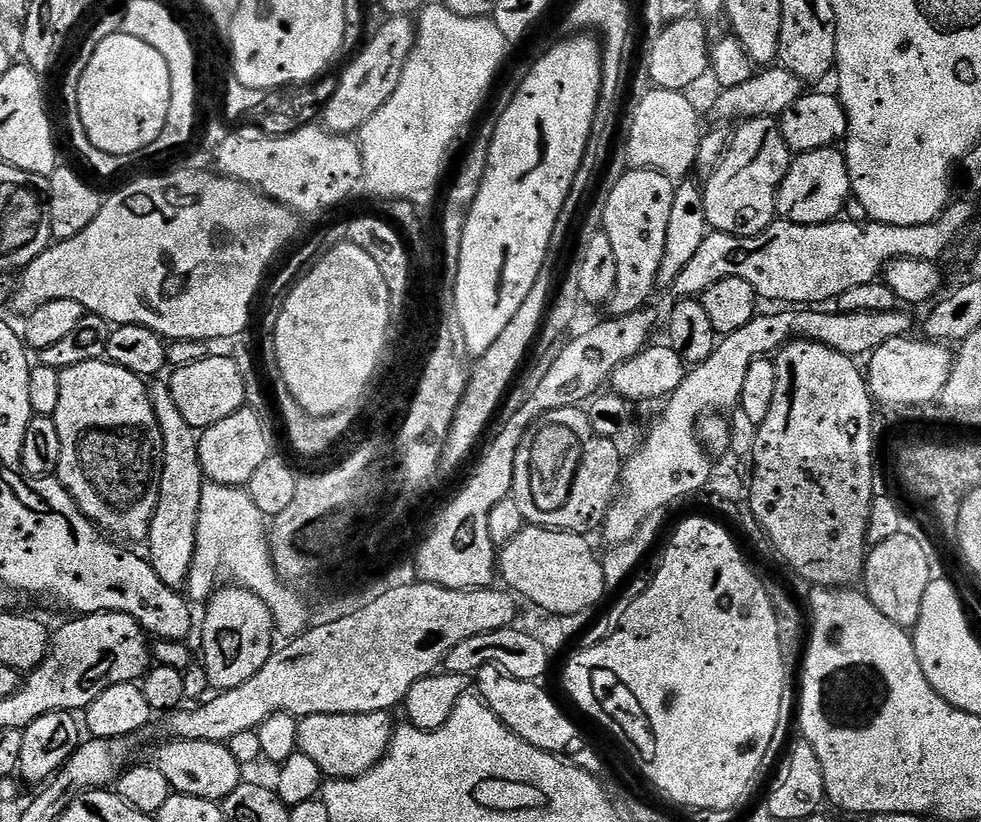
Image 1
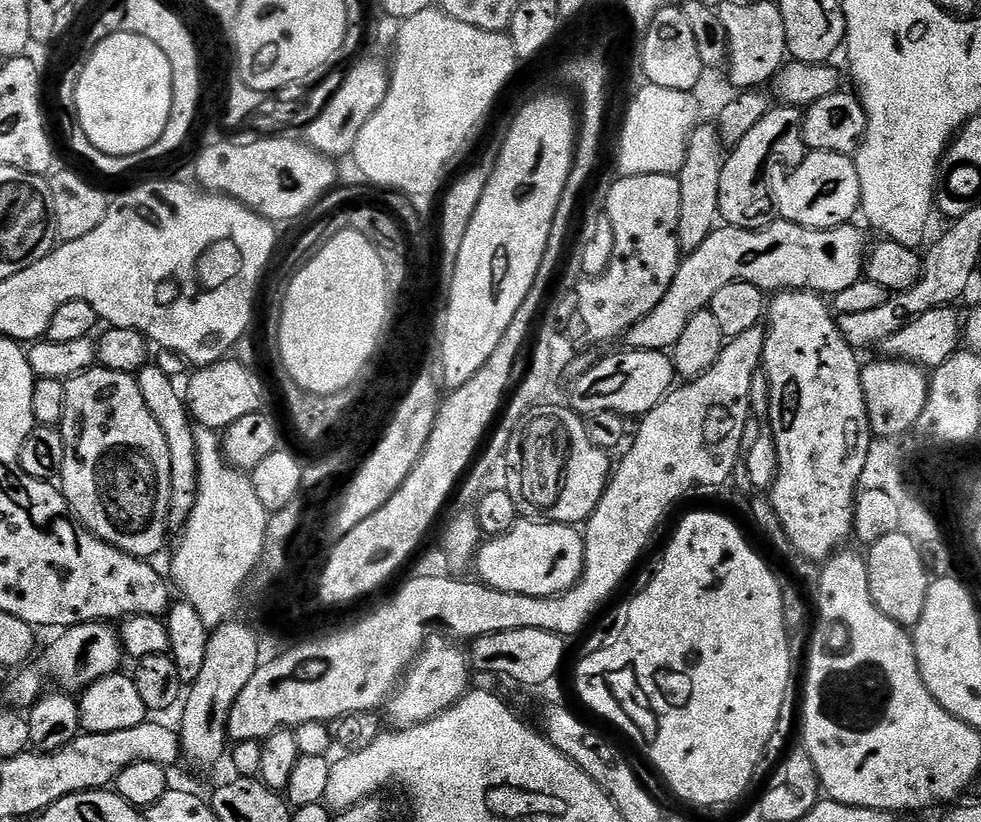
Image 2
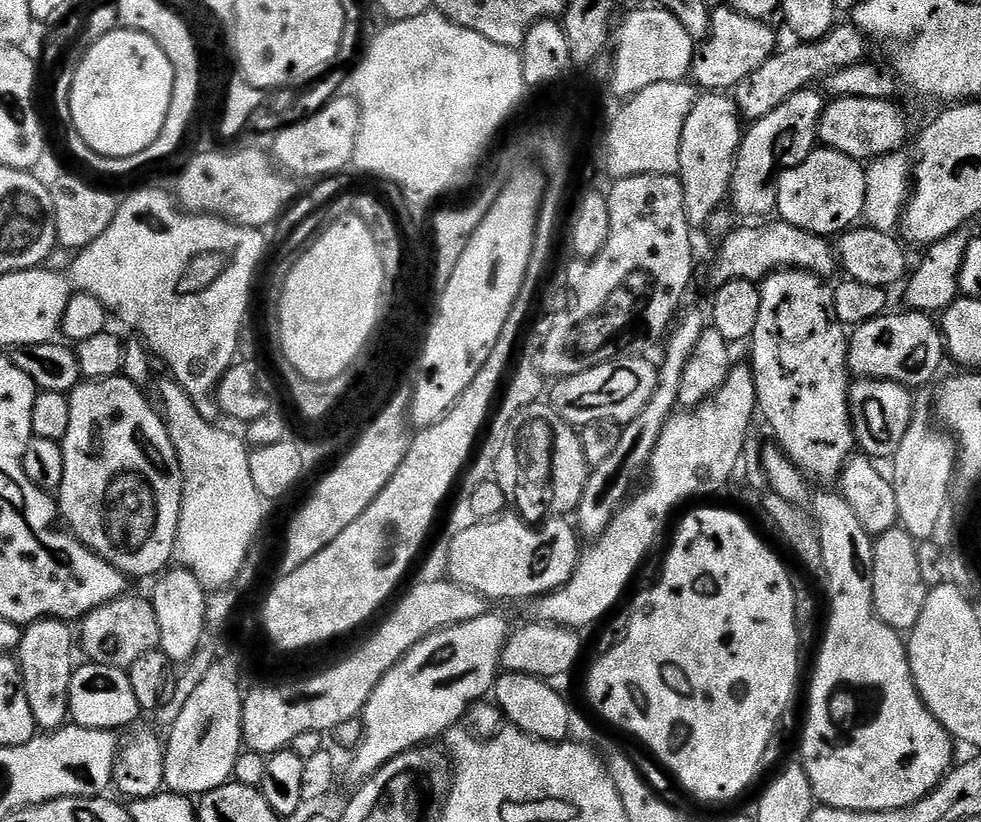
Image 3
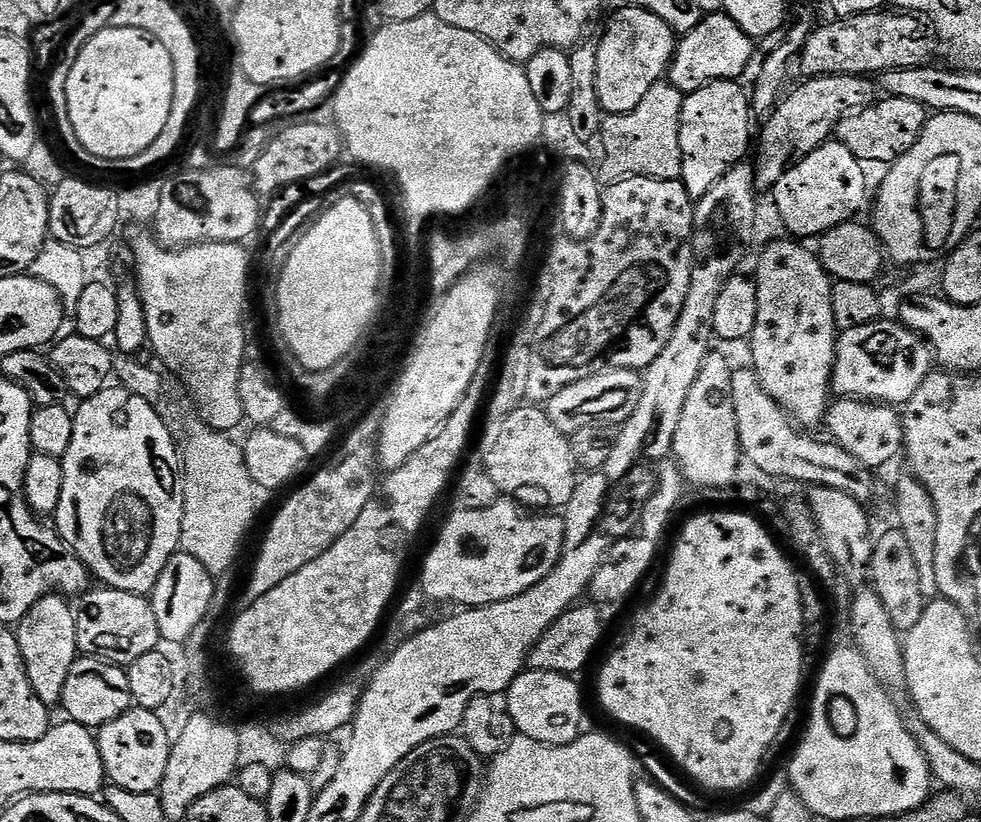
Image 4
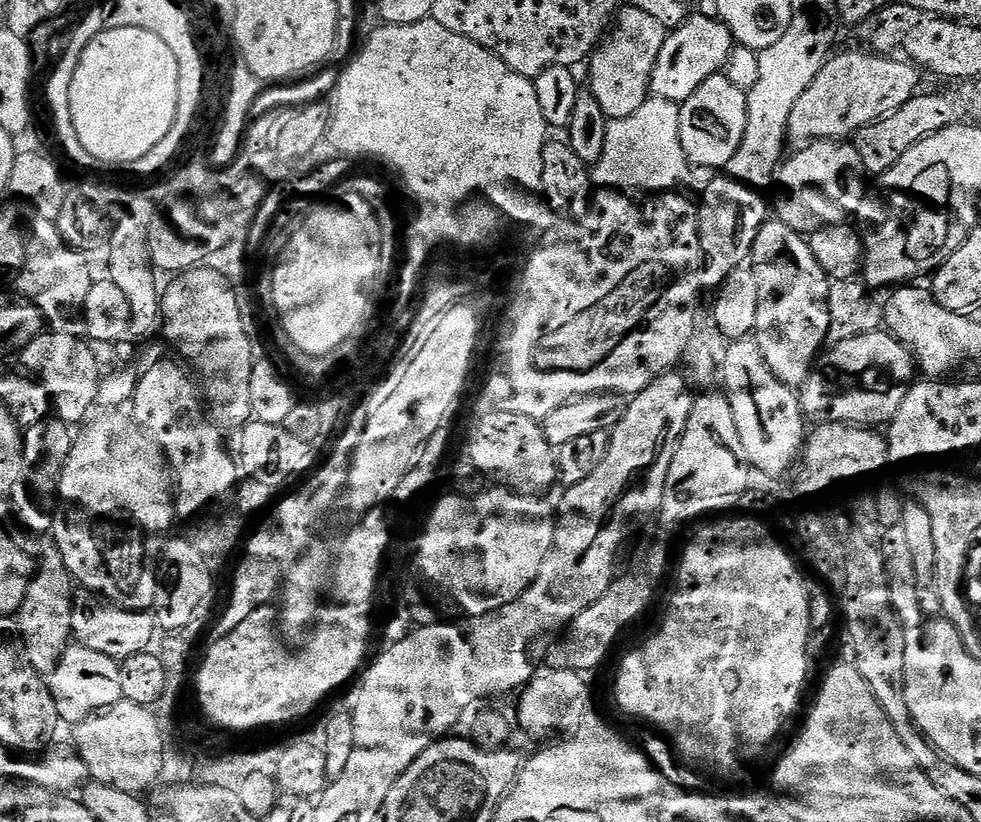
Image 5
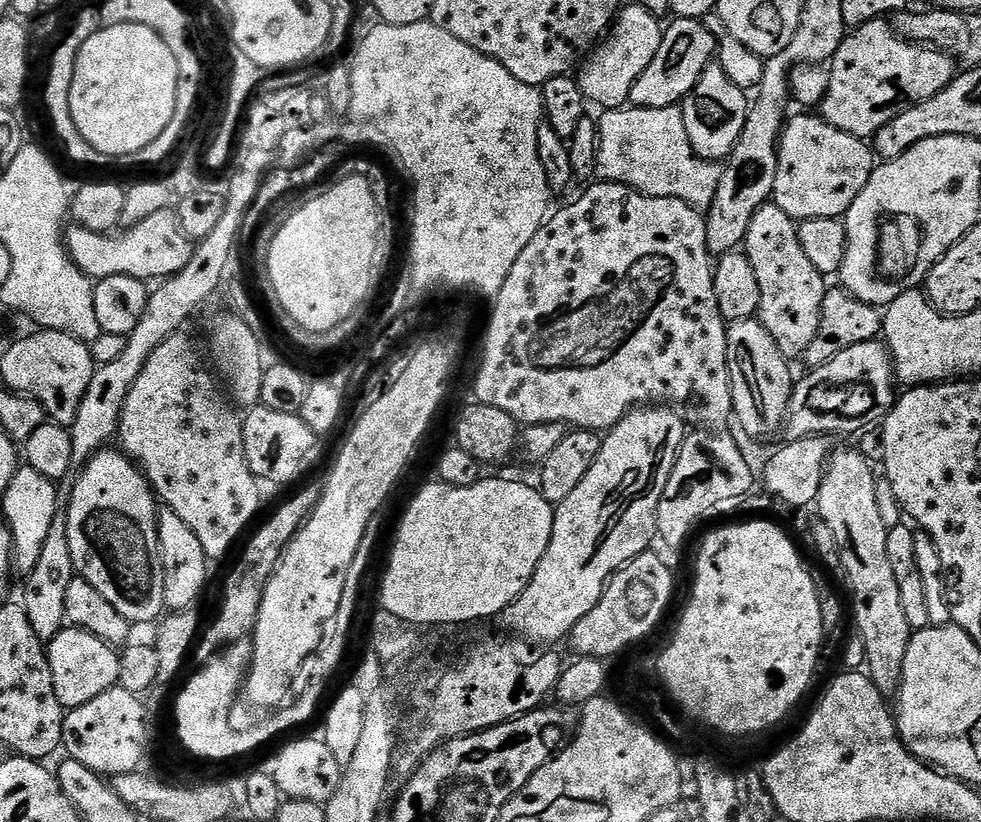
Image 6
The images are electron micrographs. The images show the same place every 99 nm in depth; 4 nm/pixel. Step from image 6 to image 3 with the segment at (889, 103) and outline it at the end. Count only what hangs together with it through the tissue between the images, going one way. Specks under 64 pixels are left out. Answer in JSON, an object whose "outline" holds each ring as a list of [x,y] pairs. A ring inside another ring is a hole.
{"outline":[[[809,86],[790,94],[778,110],[770,110],[760,120],[751,121],[752,128],[743,133],[740,153],[732,171],[730,204],[737,213],[744,216],[768,218],[776,212],[776,185],[774,181],[786,168],[793,168],[803,162],[817,147],[820,119],[824,113],[826,97],[823,91]]]}

